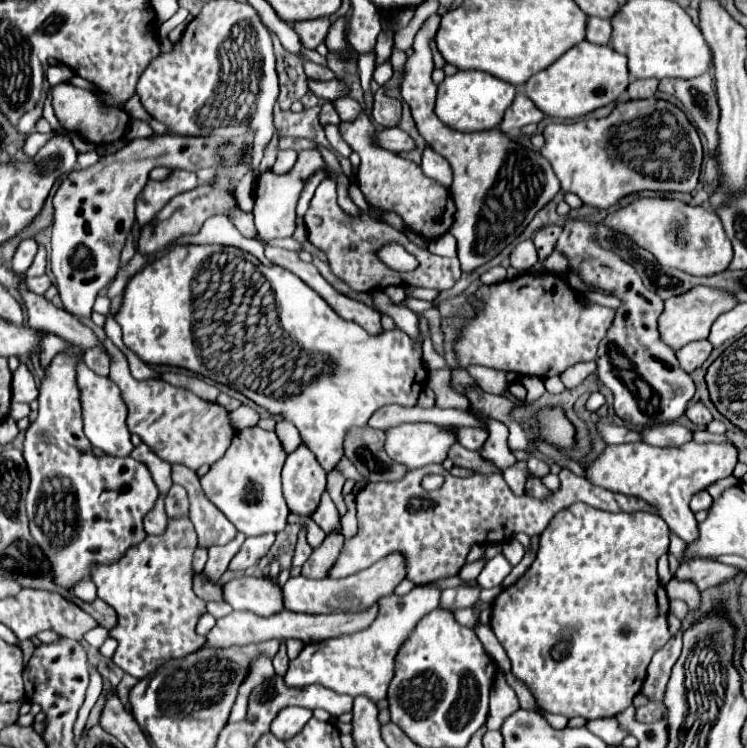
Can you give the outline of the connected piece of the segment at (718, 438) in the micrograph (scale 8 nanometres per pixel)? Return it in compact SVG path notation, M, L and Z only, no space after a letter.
M701 429L701 431L695 431L695 441L697 443L725 443L729 441L727 435L711 435L709 431Z

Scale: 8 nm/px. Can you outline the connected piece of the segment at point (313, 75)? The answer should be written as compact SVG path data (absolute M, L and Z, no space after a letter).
M303 61L303 67L305 67L305 73L309 79L313 81L329 81L329 79L335 79L333 71L329 67L323 67L323 65L317 65L317 63L311 63L311 61Z

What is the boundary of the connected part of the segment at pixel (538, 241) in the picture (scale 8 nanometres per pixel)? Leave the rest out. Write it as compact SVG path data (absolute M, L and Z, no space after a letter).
M547 225L535 233L533 243L535 243L537 253L539 253L539 263L533 267L533 271L537 271L537 273L543 271L543 259L555 249L559 235L561 235L561 225Z

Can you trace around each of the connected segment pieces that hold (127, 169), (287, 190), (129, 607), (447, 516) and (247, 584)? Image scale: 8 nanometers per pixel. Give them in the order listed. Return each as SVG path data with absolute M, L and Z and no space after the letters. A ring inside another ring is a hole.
M153 135L149 139L135 139L129 141L121 151L115 155L101 157L95 165L87 169L79 169L67 175L53 197L55 207L55 223L53 223L53 237L51 237L51 269L57 279L57 289L65 309L71 315L83 317L91 315L91 307L95 297L103 287L107 287L119 271L119 255L125 247L125 241L131 233L135 221L135 197L149 181L149 171L153 167L173 167L185 171L199 171L205 167L221 167L225 157L219 153L221 147L231 143L225 137L181 137L181 135Z
M305 149L305 151L297 153L297 161L289 173L277 175L273 171L267 171L257 179L253 221L255 221L257 233L263 239L277 239L277 237L291 237L293 235L293 231L295 231L295 207L297 207L299 195L301 195L307 179L311 175L315 175L317 171L325 171L327 177L333 177L333 171L327 167L321 153L317 149Z
M189 515L171 517L163 535L147 535L141 543L131 547L119 561L111 565L93 563L91 579L97 585L97 593L107 601L119 615L117 625L109 631L109 637L117 641L117 651L113 663L125 673L143 679L153 673L157 667L171 659L185 657L205 644L205 636L196 633L195 628L201 615L207 613L207 603L193 593L193 551L197 549L197 533Z
M429 465L417 471L407 471L405 477L397 481L367 483L355 497L359 533L357 537L345 541L345 547L329 577L331 579L349 577L393 551L405 555L407 579L413 581L415 585L455 577L465 565L465 559L469 555L467 551L471 551L473 545L505 543L511 541L517 533L525 533L529 537L541 535L549 525L549 521L561 509L577 501L611 513L645 511L657 515L657 509L647 501L607 491L603 487L589 483L583 477L573 475L567 469L561 469L559 481L561 481L559 489L553 491L547 499L513 495L501 471L491 475L475 473L467 479L461 479L449 475L441 465ZM429 473L439 473L445 477L445 483L437 491L425 491L421 485L421 479Z
M241 575L223 585L223 601L237 611L253 611L257 615L273 615L283 609L281 589L265 577Z

